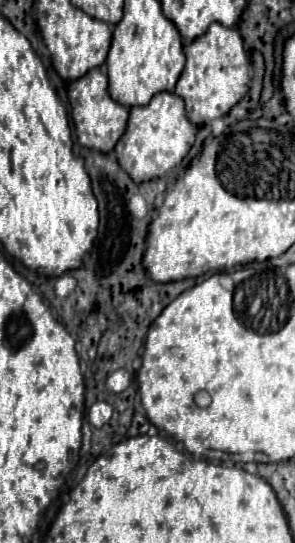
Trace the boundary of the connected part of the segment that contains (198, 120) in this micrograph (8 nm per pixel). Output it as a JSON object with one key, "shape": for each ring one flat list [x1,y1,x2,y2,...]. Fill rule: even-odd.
{"shape":[[212,23,204,35,184,45,186,67,174,87,174,93,184,99,188,119,194,125,208,125,216,117,224,117,248,91,250,61,242,45,242,37,234,27]]}

